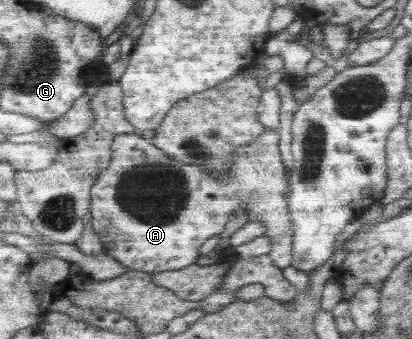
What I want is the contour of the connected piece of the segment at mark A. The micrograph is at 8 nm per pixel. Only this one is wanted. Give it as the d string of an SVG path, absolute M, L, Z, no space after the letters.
M265 127L265 129L257 136L257 139L254 139L251 143L242 145L235 150L236 154L232 158L233 161L231 162L231 165L227 166L229 169L226 169L225 173L219 177L220 174L211 173L204 167L193 167L191 164L172 160L170 157L166 156L164 151L156 148L156 145L154 145L151 140L144 139L142 135L124 133L115 136L111 144L111 163L96 179L96 182L92 185L90 191L91 201L89 204L89 215L91 221L89 223L92 225L93 231L98 235L98 238L104 247L104 252L107 255L109 254L113 259L116 259L120 264L137 271L153 273L178 270L179 268L190 266L195 262L200 256L198 248L204 244L205 240L208 240L208 238L212 236L219 235L224 230L227 222L231 219L231 216L235 214L237 210L243 208L243 210L247 212L247 217L250 222L262 222L262 224L266 226L263 236L266 236L266 238L269 238L270 240L270 252L267 255L273 260L274 266L277 266L280 270L290 267L293 259L293 225L291 224L289 208L287 207L289 178L286 176L286 169L284 169L284 163L280 156L278 141L279 134L274 129Z

